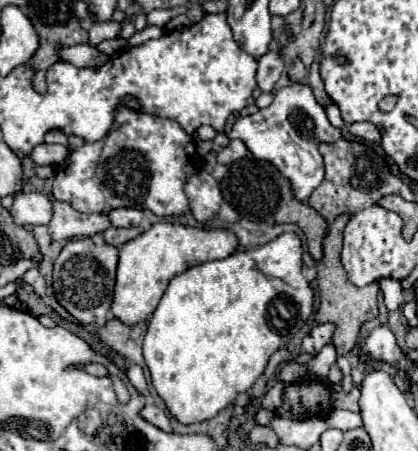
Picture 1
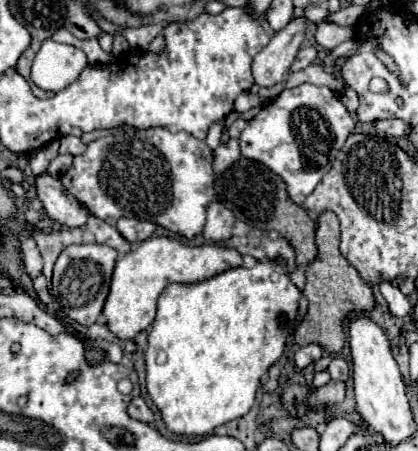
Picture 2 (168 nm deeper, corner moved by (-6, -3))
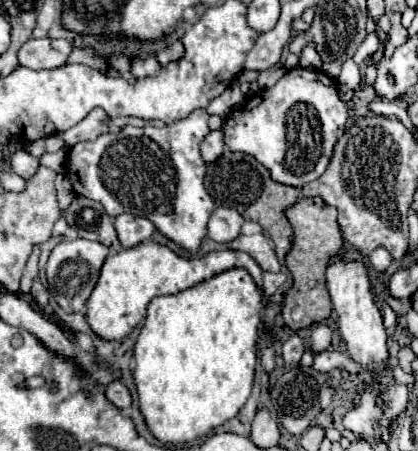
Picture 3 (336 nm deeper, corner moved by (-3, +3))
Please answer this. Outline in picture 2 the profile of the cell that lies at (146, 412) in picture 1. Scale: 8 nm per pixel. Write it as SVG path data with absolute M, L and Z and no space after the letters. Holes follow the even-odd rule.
M142 397L132 399L132 403L128 405L128 413L130 417L144 421L144 423L154 423L154 411L148 407L148 403Z

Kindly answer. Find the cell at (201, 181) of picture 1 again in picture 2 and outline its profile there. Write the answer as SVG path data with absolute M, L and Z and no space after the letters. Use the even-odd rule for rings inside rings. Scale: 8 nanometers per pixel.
M212 201L208 205L206 213L208 213L208 217L206 217L206 225L204 225L202 235L208 241L220 243L220 241L226 241L228 237L232 237L234 213L226 205L222 205L220 201Z

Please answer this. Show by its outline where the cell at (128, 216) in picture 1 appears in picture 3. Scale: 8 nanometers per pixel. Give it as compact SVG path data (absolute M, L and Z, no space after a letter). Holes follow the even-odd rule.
M119 215L115 217L115 229L119 235L121 249L129 249L147 241L155 233L155 225L145 217L135 215Z

